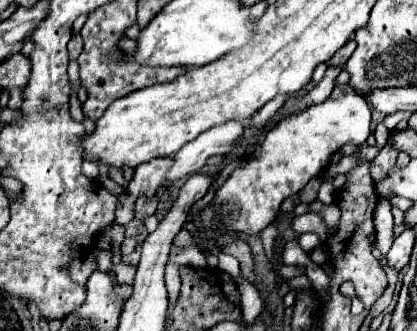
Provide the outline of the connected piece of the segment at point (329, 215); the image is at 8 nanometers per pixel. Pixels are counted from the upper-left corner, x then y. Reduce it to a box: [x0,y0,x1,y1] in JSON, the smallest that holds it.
[309,199,341,231]

